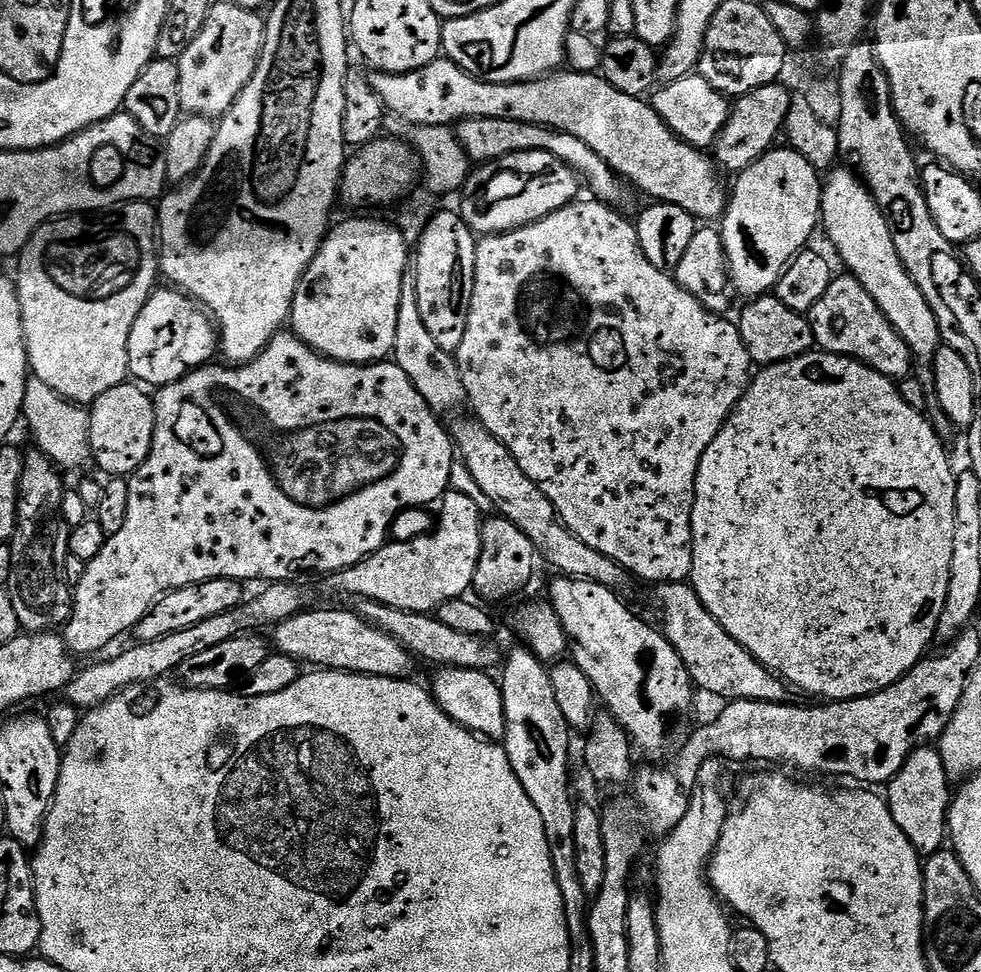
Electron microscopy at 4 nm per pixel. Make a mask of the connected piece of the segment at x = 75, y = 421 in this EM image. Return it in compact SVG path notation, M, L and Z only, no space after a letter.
M30 378L26 382L26 398L22 413L23 423L28 423L32 436L36 439L35 447L52 459L52 463L61 470L80 468L92 460L88 412L71 400L63 400L46 382Z

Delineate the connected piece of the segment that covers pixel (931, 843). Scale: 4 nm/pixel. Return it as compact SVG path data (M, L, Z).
M921 746L913 750L906 758L902 770L886 785L886 799L890 814L894 814L894 822L898 822L898 830L906 834L910 846L919 852L921 857L933 856L946 844L948 831L948 805L954 795L946 774L946 766L942 762L939 751L932 746Z

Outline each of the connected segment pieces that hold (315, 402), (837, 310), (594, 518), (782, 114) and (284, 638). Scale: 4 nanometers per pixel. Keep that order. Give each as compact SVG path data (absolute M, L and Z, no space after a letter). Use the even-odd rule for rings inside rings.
M281 330L281 331L280 331L280 333L278 333L278 335L277 335L277 336L275 336L275 338L274 338L274 339L272 339L272 340L271 340L271 341L270 341L270 342L269 342L269 343L268 343L268 344L267 344L267 346L266 346L266 347L264 347L264 349L262 349L262 350L261 350L261 352L260 352L260 353L259 353L259 354L257 354L257 356L255 356L255 357L254 357L254 359L252 359L252 361L251 361L251 362L249 362L249 363L248 363L248 364L241 364L241 365L239 365L239 366L223 366L223 367L224 367L224 368L212 368L212 367L213 367L213 366L205 366L205 367L203 367L203 368L197 368L197 369L196 369L196 371L194 371L194 372L190 372L190 373L188 373L188 375L186 375L186 376L183 376L183 377L182 377L182 378L181 378L181 380L179 380L179 381L178 381L178 382L174 382L174 383L173 383L173 384L167 384L167 385L166 385L166 386L165 386L165 388L161 388L161 389L159 389L159 391L157 391L157 392L156 392L156 393L155 393L155 396L154 396L154 403L155 403L155 405L156 405L156 425L155 425L155 426L154 426L154 442L153 442L153 443L152 443L152 449L151 449L151 450L150 450L150 454L149 454L149 455L148 455L148 457L147 457L147 458L146 458L146 462L142 462L142 466L138 466L138 470L137 470L137 471L136 471L136 472L134 472L134 473L132 473L132 475L131 475L131 476L129 476L129 477L127 477L127 482L128 482L128 485L129 485L129 486L130 486L130 506L126 506L126 522L122 522L122 530L118 530L118 534L114 534L114 535L113 535L113 536L109 536L109 538L108 538L108 541L107 541L107 542L105 542L105 544L104 544L104 545L103 545L103 546L102 546L102 550L101 550L101 551L100 551L100 553L99 553L99 554L98 554L98 558L94 558L94 559L93 559L93 560L90 560L90 561L87 561L87 563L85 563L85 566L84 566L84 573L83 573L83 574L82 574L82 578L81 578L81 579L80 579L80 580L79 580L79 582L77 582L77 584L75 584L75 585L74 585L74 603L73 603L73 606L72 606L72 614L71 614L71 616L69 616L69 617L68 617L68 623L67 623L67 624L65 624L65 625L63 625L63 628L62 628L62 635L63 635L63 637L64 637L64 643L65 643L65 644L67 644L67 646L68 646L68 651L69 651L69 652L71 652L71 653L73 653L73 654L75 654L75 655L76 655L76 656L77 656L77 657L80 657L80 656L92 656L92 655L93 655L93 656L92 656L92 657L95 657L95 656L96 656L96 655L97 655L97 654L100 654L100 653L96 653L96 654L95 654L95 652L100 652L100 651L102 651L102 650L103 650L103 648L104 648L104 647L106 647L106 646L107 646L107 644L108 644L108 643L110 643L110 642L111 642L111 640L116 640L116 639L118 639L118 638L119 638L119 636L120 636L120 635L122 635L122 634L123 634L123 632L128 632L128 633L131 633L131 632L132 632L132 631L133 631L133 629L135 629L135 626L136 626L136 624L137 624L137 623L138 623L138 621L139 621L139 620L140 620L140 619L142 619L142 618L143 618L143 616L144 616L144 615L146 615L146 614L147 614L147 613L148 613L148 611L150 611L150 609L151 609L151 608L153 608L153 607L154 607L154 606L155 606L155 604L156 604L156 602L157 602L157 600L160 600L160 599L162 599L162 598L163 598L163 596L164 596L164 595L166 595L166 593L168 593L168 592L173 592L173 591L174 591L174 590L178 590L178 589L179 589L179 588L181 588L181 587L182 587L182 586L190 586L190 585L191 585L191 584L197 584L197 583L198 583L198 582L206 582L206 581L207 581L207 580L213 580L213 579L214 579L214 578L230 578L230 579L231 579L231 580L239 580L239 581L241 581L241 582L247 582L247 580L264 580L264 581L263 581L263 582L275 582L275 581L291 581L291 580L292 580L292 579L293 579L293 578L296 578L296 577L292 577L292 576L296 576L296 575L298 575L298 574L299 574L299 572L312 572L312 571L316 571L316 572L328 572L328 574L335 574L335 573L340 573L340 572L341 572L341 571L343 571L343 570L344 570L344 569L346 569L346 568L350 568L350 567L354 567L354 565L355 565L355 564L356 564L356 563L360 563L360 562L362 562L362 560L363 560L363 559L366 559L366 558L367 558L367 557L368 557L368 556L369 556L369 555L371 555L371 554L372 554L372 553L374 553L374 552L376 552L376 551L378 551L378 550L379 550L379 549L380 549L380 548L381 548L381 547L383 547L383 546L384 546L384 545L385 545L385 544L386 544L386 541L387 541L387 540L388 540L388 539L389 539L389 537L387 537L387 536L388 536L388 527L390 527L390 526L391 526L391 524L392 524L392 519L394 519L394 518L395 518L395 516L396 516L396 515L398 515L398 514L399 514L399 512L404 512L404 511L406 511L406 510L407 510L407 508L420 508L420 507L422 507L422 506L423 506L423 504L432 504L432 503L434 503L434 505L435 505L435 504L436 504L436 503L437 503L437 501L439 501L439 500L440 500L440 499L441 499L441 497L443 497L443 495L444 495L444 493L445 493L445 492L447 492L447 491L448 491L448 490L449 490L449 488L450 488L450 485L451 485L451 484L452 484L452 483L450 483L450 482L451 482L451 480L452 480L452 456L453 456L453 460L454 460L454 445L453 445L453 443L452 443L452 437L451 437L451 435L450 435L450 432L449 432L449 429L448 429L448 428L447 428L447 427L445 427L445 425L444 425L444 428L443 428L443 426L442 426L442 425L440 425L440 420L441 420L441 417L440 417L440 416L439 416L439 415L437 415L437 413L435 413L435 412L433 412L433 410L432 410L432 407L430 407L430 406L429 406L429 405L428 405L428 403L427 403L427 402L426 402L426 401L425 401L425 400L424 400L424 399L423 399L423 398L422 398L422 394L418 394L418 390L414 390L414 386L413 386L413 385L412 385L412 383L411 383L411 382L410 382L410 378L406 378L406 374L402 374L402 370L401 370L401 369L400 369L400 367L398 367L398 366L397 366L397 364L396 364L396 363L394 363L394 362L377 362L377 363L375 363L375 364L343 364L343 363L342 363L342 362L338 362L338 361L337 361L337 360L328 360L328 359L327 359L327 358L326 358L326 357L324 357L324 356L322 356L322 355L320 355L320 353L319 353L319 352L316 352L316 351L315 351L315 350L314 350L314 349L312 349L312 347L310 347L310 346L309 346L309 345L308 345L308 344L307 344L307 343L306 343L306 342L302 342L302 341L301 341L301 340L300 340L300 339L298 339L298 337L297 337L297 336L296 336L296 335L295 335L295 334L293 334L293 333L292 333L292 332L291 332L291 331L288 331L288 330Z
M851 274L837 275L830 282L826 294L806 313L816 344L823 351L836 356L858 360L878 374L889 378L904 378L912 371L912 359L906 342L890 326L886 314L878 310L878 302L866 294L863 286Z
M580 198L571 204L567 204L562 210L542 218L536 224L528 224L525 228L515 228L512 232L488 234L477 243L476 265L474 266L474 294L470 298L470 310L466 318L466 334L462 338L462 346L458 346L458 350L454 353L456 365L460 371L462 386L468 391L466 404L469 409L472 407L471 415L479 420L482 426L486 426L489 434L498 442L502 442L506 446L506 450L510 450L510 454L518 462L518 466L524 471L526 478L530 478L530 482L534 482L538 486L538 490L542 490L542 494L554 506L560 523L572 535L577 536L582 542L586 542L586 546L590 546L590 550L598 550L598 554L606 554L606 558L618 562L624 567L624 571L631 574L635 579L637 576L640 580L649 580L649 585L652 586L678 584L687 581L692 575L692 507L696 497L696 475L698 474L700 459L702 454L706 454L706 446L710 446L710 442L714 442L718 430L722 430L722 426L728 421L728 416L736 408L737 402L744 397L744 392L748 389L754 375L754 365L740 337L739 327L733 321L731 324L730 321L724 320L728 318L723 315L706 310L700 305L698 298L691 296L669 273L658 270L658 266L650 266L646 254L642 254L642 246L638 242L636 226L631 219L627 220L626 217L619 216L613 207L602 204L595 198L584 199Z
M767 84L753 92L747 92L731 105L728 121L714 145L714 160L725 173L739 174L750 167L777 143L776 135L783 133L787 112L790 110L793 93L783 84ZM776 140L776 141L775 141ZM724 168L725 169L724 169Z
M320 608L317 612L303 610L271 629L271 643L279 655L294 658L304 666L312 664L308 666L320 670L353 672L395 680L411 677L414 660L410 653L393 636L380 628L373 628L363 616L352 612L343 612L340 608Z

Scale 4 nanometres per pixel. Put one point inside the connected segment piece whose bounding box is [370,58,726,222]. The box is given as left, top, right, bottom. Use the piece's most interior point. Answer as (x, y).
(625, 131)

